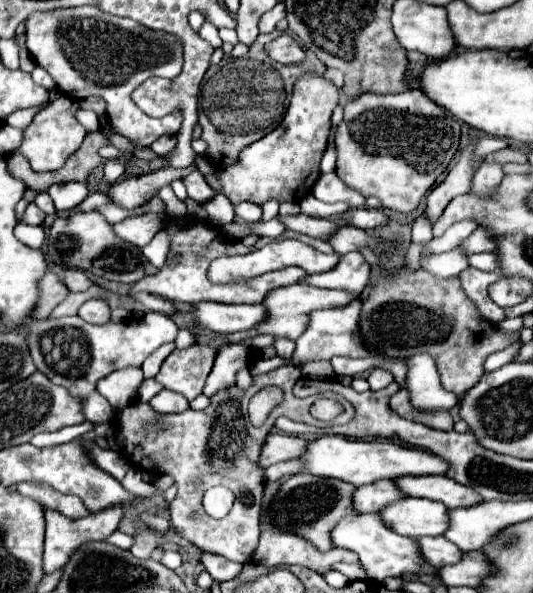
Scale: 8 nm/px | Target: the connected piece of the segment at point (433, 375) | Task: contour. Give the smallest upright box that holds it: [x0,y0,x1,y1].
[406,354,458,410]

